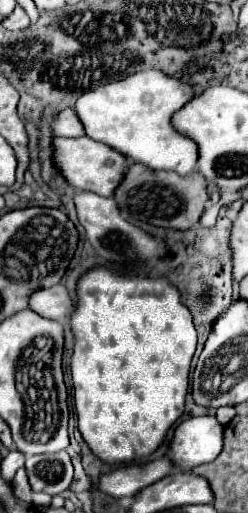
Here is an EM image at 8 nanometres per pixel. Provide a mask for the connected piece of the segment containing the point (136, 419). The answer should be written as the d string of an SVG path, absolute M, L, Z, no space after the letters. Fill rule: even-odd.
M95 266L87 270L79 282L77 282L77 304L71 312L71 332L75 336L75 348L71 356L71 374L73 374L73 386L75 386L75 408L79 418L79 432L89 444L89 448L107 464L115 462L129 462L139 456L147 456L165 438L167 430L173 426L173 422L183 414L185 408L185 396L189 388L189 368L197 346L197 332L193 326L193 316L189 308L181 302L181 292L177 286L173 286L167 278L149 278L149 276L129 276L129 274L115 274L107 266Z

